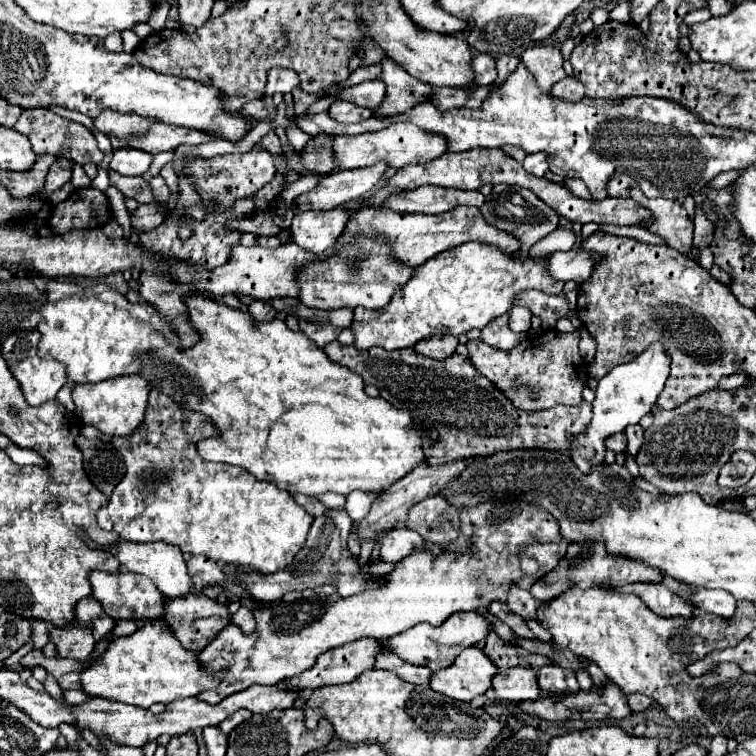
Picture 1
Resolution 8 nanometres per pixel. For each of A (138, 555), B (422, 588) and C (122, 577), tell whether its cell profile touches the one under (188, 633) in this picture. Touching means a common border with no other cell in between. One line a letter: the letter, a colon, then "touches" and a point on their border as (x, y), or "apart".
A: touches (178, 596)
B: touches (217, 635)
C: touches (163, 607)

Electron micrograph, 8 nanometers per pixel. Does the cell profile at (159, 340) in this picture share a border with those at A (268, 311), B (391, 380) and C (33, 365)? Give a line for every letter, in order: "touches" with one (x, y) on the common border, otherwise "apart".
A: touches (259, 321)
B: touches (343, 366)
C: touches (50, 358)

